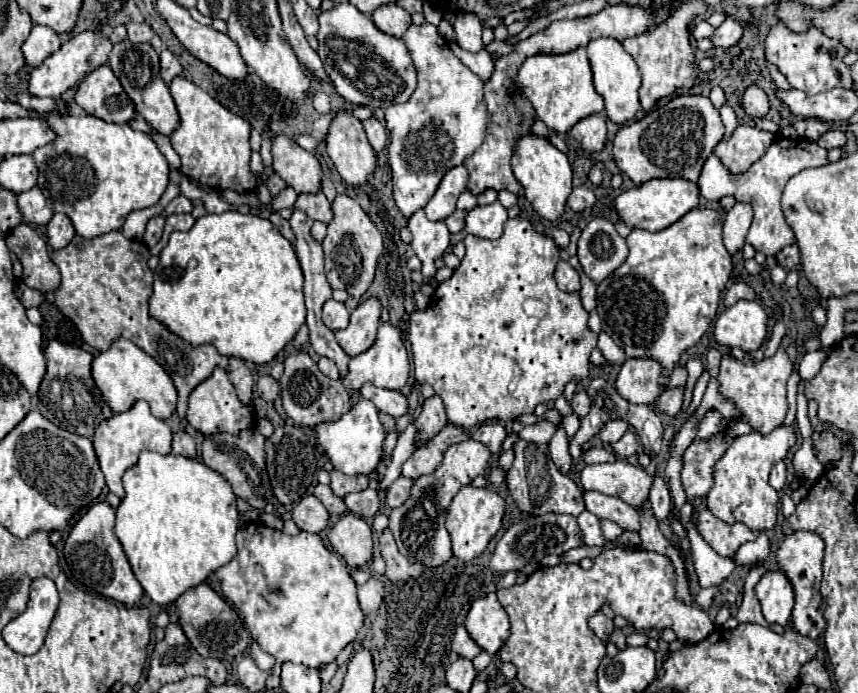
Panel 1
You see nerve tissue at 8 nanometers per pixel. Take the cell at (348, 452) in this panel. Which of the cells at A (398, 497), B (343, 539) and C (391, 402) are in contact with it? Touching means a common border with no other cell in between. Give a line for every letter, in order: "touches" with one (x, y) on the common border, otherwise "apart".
A: apart
B: apart
C: touches (372, 402)

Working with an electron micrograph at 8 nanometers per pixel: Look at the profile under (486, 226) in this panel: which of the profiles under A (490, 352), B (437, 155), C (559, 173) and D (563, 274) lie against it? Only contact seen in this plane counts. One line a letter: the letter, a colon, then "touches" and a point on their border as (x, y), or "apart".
A: touches (487, 238)
B: apart
C: apart
D: apart

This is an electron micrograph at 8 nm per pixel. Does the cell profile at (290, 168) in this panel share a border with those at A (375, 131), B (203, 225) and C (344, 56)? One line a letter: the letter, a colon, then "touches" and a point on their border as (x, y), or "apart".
A: apart
B: apart
C: apart

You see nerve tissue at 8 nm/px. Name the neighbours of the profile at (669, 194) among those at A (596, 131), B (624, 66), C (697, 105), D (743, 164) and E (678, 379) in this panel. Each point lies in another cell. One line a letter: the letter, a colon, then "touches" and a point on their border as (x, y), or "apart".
A: apart
B: apart
C: touches (666, 177)
D: apart
E: apart

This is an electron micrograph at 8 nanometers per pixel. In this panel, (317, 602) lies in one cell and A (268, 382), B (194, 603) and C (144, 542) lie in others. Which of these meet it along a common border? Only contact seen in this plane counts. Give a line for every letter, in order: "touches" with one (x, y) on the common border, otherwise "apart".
A: apart
B: touches (240, 616)
C: touches (236, 551)

